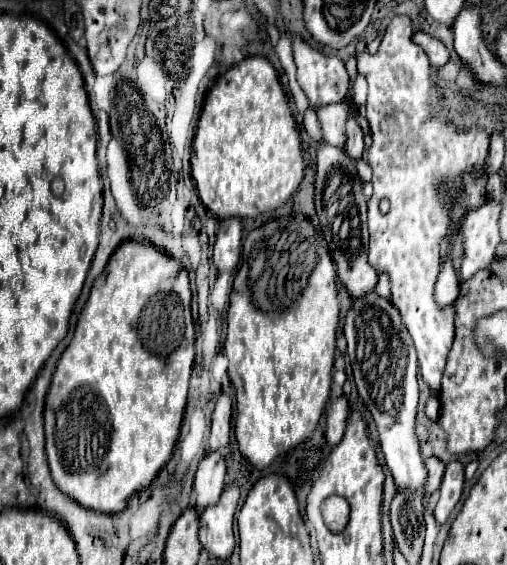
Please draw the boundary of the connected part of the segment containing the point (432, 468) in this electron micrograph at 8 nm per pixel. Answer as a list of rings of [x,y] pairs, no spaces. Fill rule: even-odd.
[[[427,458],[425,468],[429,472],[425,490],[427,490],[427,494],[431,494],[433,490],[437,490],[441,486],[441,480],[443,480],[443,474],[445,474],[445,464],[439,458]]]

